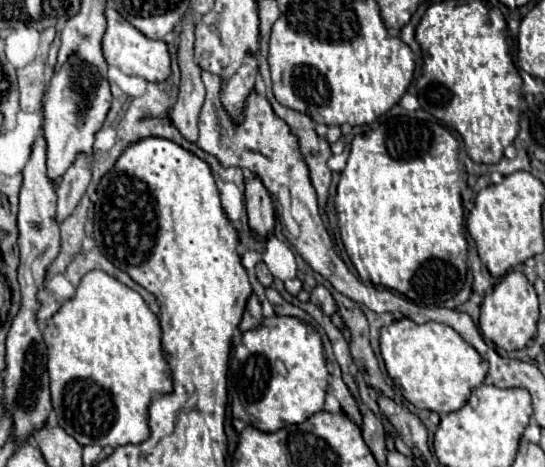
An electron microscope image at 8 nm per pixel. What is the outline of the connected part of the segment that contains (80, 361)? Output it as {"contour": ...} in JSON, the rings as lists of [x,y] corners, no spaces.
{"contour":[[[102,270],[84,274],[76,294],[48,320],[44,342],[48,348],[50,392],[58,426],[72,434],[78,444],[118,448],[124,444],[140,444],[150,436],[148,404],[154,396],[172,392],[172,376],[162,356],[160,322],[136,290]]]}

